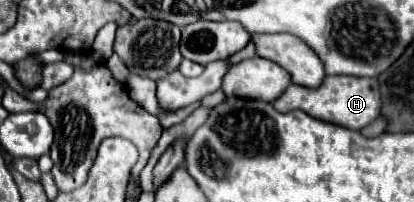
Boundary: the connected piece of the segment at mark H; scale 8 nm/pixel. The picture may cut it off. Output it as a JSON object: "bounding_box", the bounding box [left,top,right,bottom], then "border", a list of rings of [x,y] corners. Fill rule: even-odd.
{"bounding_box":[273,76,381,130],"border":[[[327,76],[319,88],[305,88],[291,84],[283,96],[279,96],[273,106],[279,112],[303,110],[317,120],[339,124],[351,130],[361,130],[369,126],[381,114],[381,92],[375,78],[357,78],[357,76]]]}

